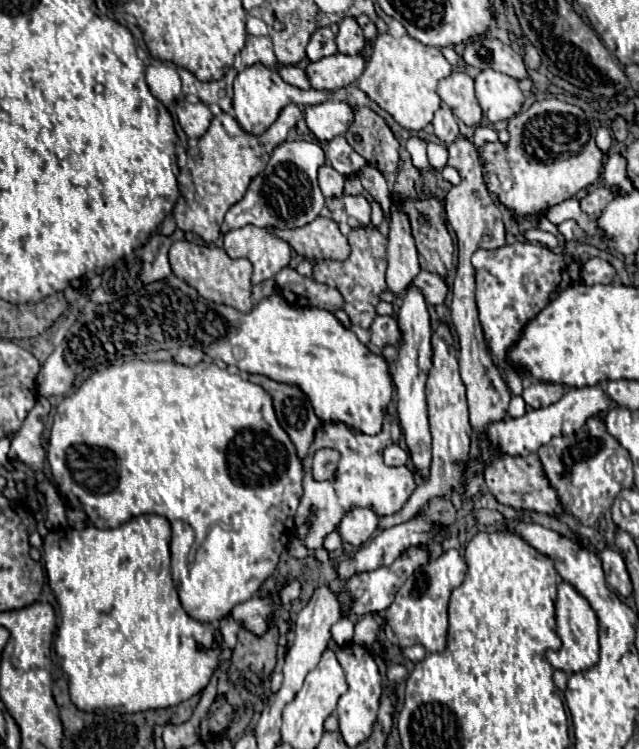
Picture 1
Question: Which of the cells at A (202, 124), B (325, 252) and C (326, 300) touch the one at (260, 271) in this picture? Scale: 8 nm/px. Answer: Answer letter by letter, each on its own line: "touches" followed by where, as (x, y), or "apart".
A: apart
B: touches (281, 238)
C: touches (281, 270)

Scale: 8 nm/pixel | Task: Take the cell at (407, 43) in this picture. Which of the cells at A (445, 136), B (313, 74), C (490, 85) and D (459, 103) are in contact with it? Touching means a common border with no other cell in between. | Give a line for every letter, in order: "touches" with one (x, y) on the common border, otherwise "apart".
A: touches (433, 115)
B: touches (363, 69)
C: apart
D: touches (439, 83)

